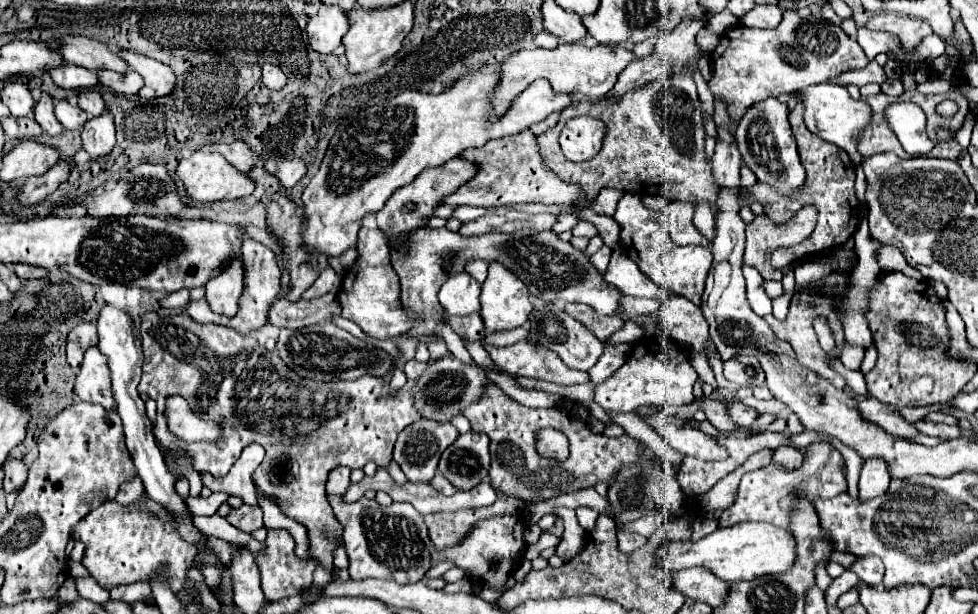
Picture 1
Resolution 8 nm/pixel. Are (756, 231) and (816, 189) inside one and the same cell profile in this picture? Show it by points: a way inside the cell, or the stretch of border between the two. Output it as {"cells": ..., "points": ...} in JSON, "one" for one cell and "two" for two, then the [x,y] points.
{"cells":"two","points":[[765,213],[773,222],[780,224],[790,221],[799,210],[811,205],[817,208],[817,223]]}

